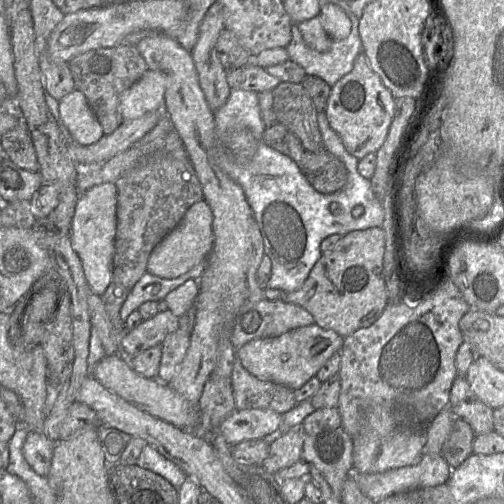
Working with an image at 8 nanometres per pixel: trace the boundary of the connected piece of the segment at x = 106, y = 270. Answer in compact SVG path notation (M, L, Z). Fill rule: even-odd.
M114 183L92 187L79 195L71 223L70 241L78 255L92 293L101 296L112 280L117 224L117 188Z

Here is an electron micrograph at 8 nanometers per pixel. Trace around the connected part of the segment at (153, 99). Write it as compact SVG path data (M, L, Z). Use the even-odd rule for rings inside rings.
M148 69L120 97L119 113L123 122L137 119L149 112L164 110L165 89L165 76L159 71Z

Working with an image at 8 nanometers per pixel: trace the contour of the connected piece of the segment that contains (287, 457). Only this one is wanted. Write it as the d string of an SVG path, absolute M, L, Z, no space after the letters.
M293 426L285 429L285 433L269 445L269 454L261 463L270 474L276 474L301 460L306 433L302 427Z

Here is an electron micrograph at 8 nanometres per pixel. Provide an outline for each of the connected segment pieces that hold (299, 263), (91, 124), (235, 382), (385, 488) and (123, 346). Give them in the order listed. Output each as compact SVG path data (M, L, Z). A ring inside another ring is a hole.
M231 89L227 102L214 111L216 143L211 149L211 161L242 187L260 229L264 253L271 260L271 276L266 288L280 289L284 294L294 292L303 285L322 255L321 242L324 238L381 227L384 221L382 203L375 196L370 180L358 172L359 159L346 150L325 112L318 112L317 117L326 150L340 159L348 172L346 185L331 194L315 190L294 160L261 142L267 126L261 117L256 92ZM237 130L248 130L260 141L254 157L247 164L239 163L229 148L229 136ZM357 205L362 205L364 212L354 217L352 210Z
M76 89L59 101L59 114L72 139L79 145L93 145L104 135L86 97Z
M236 359L231 374L236 409L270 409L286 413L298 403L293 390L274 382L260 380L250 374Z
M424 453L415 465L369 474L352 468L349 476L364 495L378 503L397 493L444 484L448 481L451 471L441 454Z
M158 311L154 316L143 320L135 329L125 331L120 341L120 356L131 358L142 351L151 347L161 345L165 338L172 332L179 329L179 317L176 317L171 311Z

